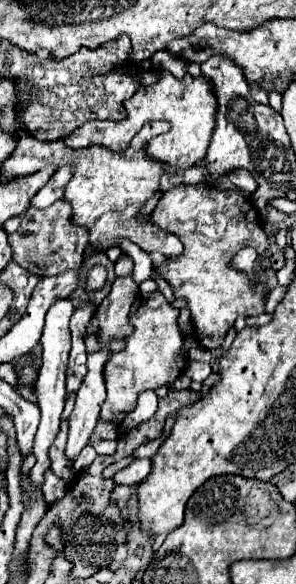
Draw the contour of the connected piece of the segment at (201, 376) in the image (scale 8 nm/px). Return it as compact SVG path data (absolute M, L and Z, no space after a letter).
M189 362L185 374L193 380L193 382L203 382L209 374L211 374L211 366L203 364L203 362Z

